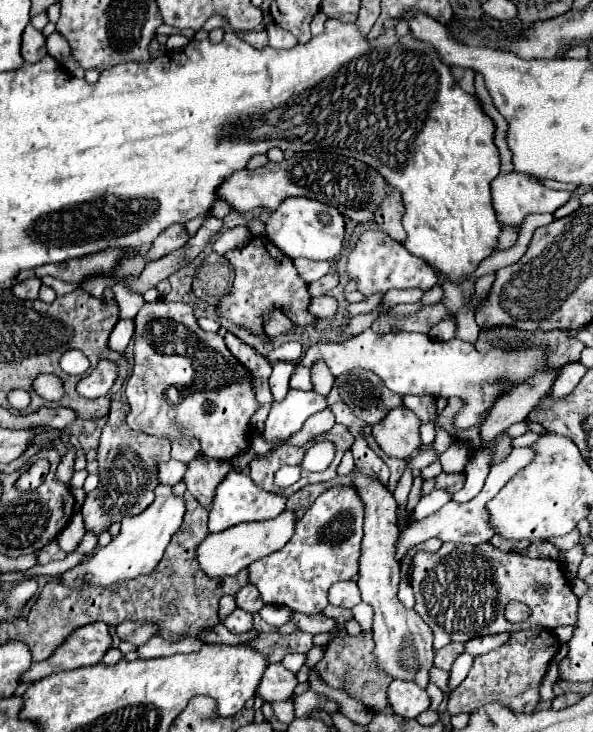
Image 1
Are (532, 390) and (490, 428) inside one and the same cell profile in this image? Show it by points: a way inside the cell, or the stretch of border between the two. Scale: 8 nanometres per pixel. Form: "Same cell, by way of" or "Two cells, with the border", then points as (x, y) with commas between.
Same cell, by way of (509, 409)

